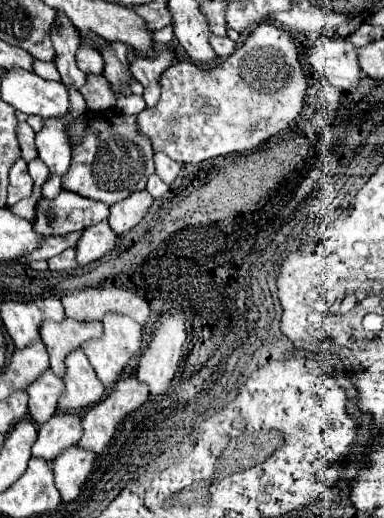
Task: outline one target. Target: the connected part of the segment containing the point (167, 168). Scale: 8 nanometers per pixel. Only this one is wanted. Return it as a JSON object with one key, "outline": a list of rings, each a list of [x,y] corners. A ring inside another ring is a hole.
{"outline":[[[157,152],[157,154],[155,154],[155,170],[157,170],[157,176],[159,176],[163,182],[171,184],[171,182],[179,176],[181,164],[175,162],[175,160],[171,160],[167,154]]]}

